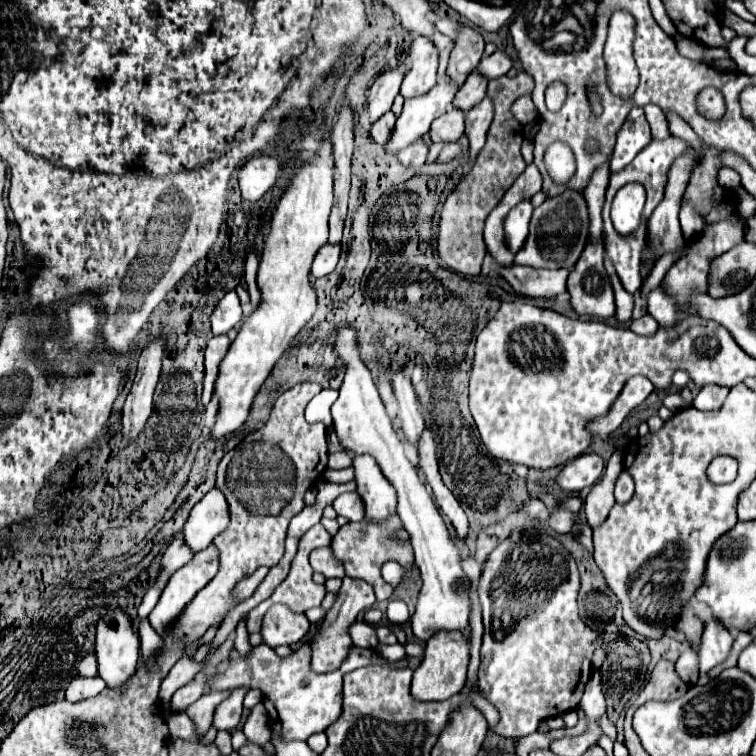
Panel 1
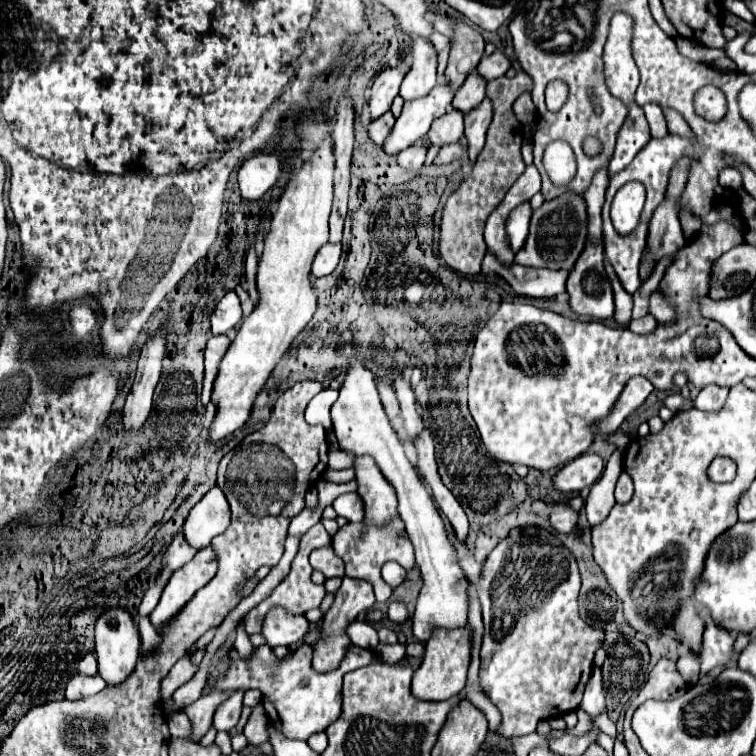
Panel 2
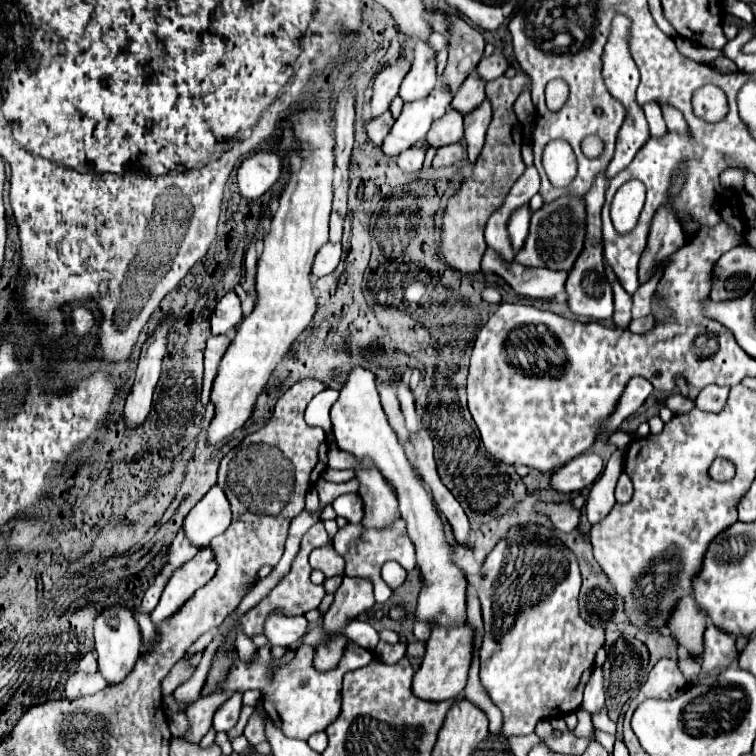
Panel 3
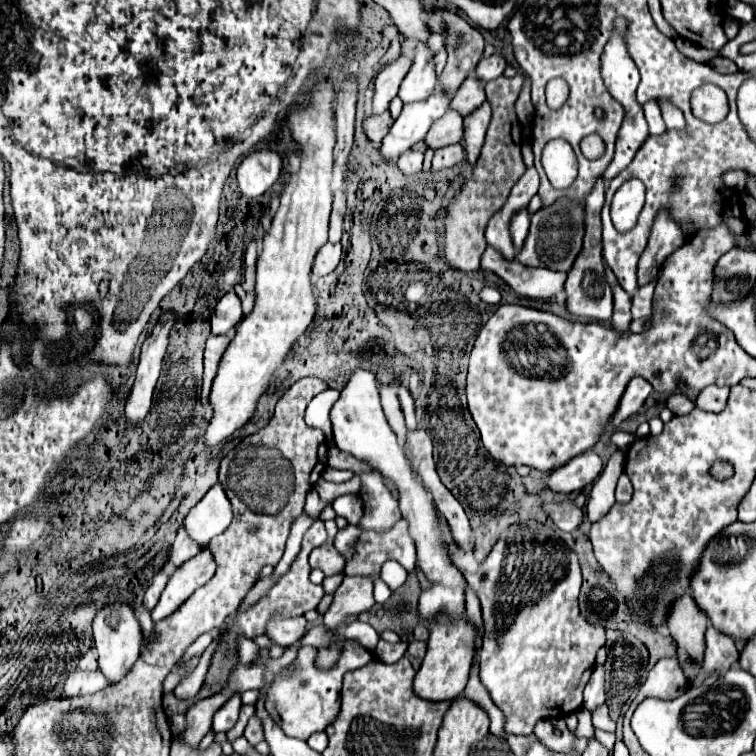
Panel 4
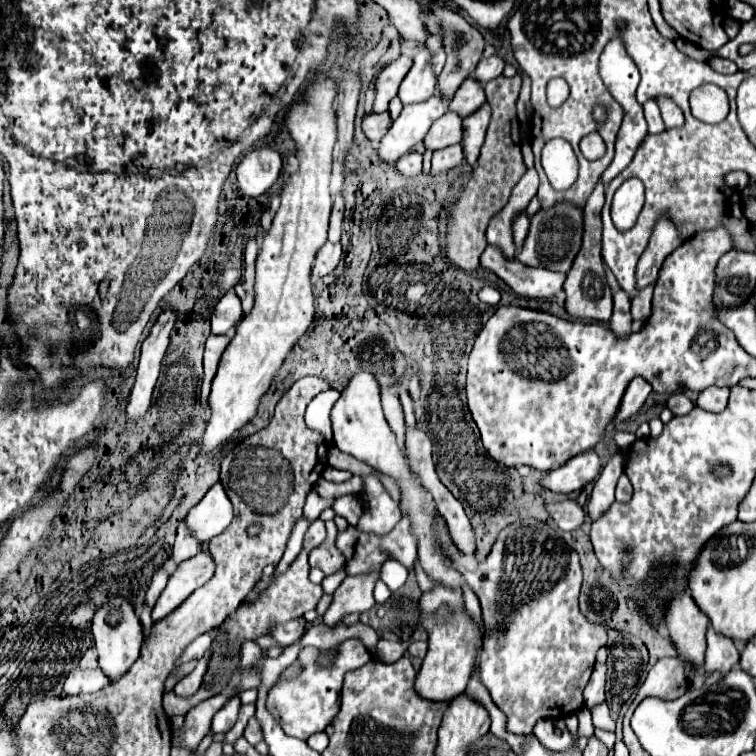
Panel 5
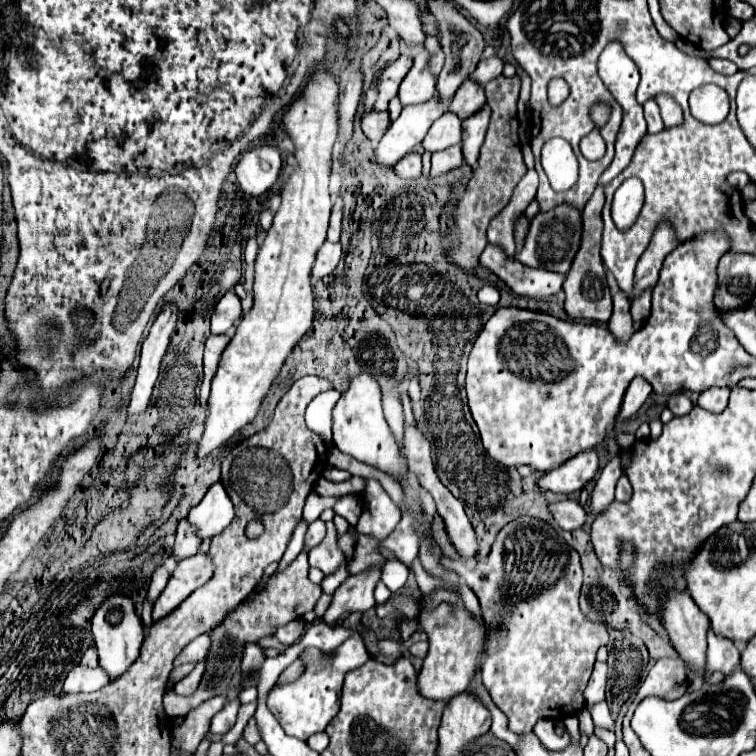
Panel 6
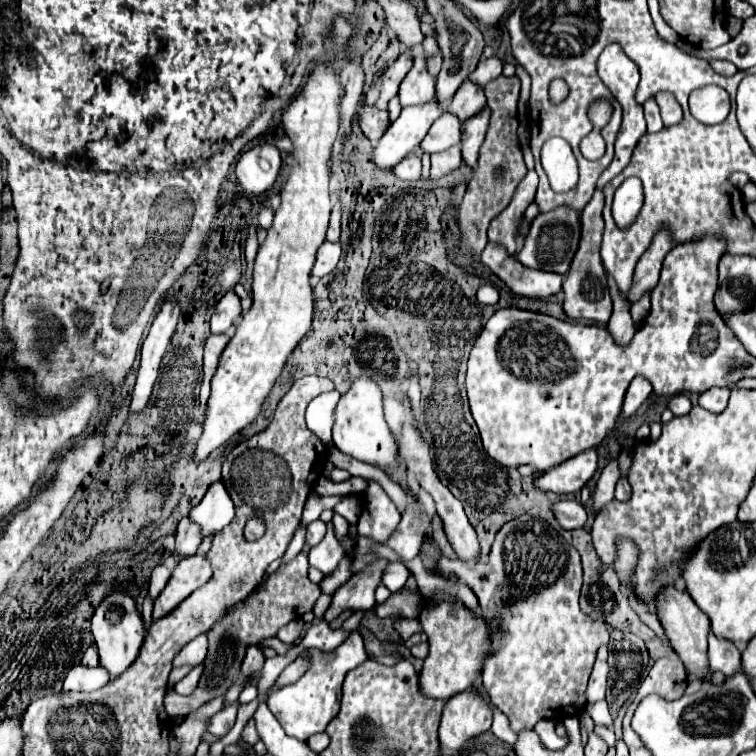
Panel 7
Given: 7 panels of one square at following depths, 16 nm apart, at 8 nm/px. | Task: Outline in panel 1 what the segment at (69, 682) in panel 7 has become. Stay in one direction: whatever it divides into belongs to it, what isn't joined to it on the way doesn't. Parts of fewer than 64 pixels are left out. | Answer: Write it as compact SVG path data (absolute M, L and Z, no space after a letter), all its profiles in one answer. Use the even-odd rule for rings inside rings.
M74 676L66 688L66 700L70 702L78 702L78 700L86 700L90 696L100 694L106 688L104 680L100 676L94 678L84 678L84 676Z

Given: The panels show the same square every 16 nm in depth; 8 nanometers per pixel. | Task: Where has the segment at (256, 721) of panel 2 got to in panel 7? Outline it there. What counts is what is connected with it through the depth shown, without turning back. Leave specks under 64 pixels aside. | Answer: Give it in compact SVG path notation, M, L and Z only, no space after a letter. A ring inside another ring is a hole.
M248 720L246 722L246 726L244 726L244 730L242 730L242 740L246 742L246 744L256 744L260 738L258 738L258 732L256 732L256 726L254 726L254 720Z

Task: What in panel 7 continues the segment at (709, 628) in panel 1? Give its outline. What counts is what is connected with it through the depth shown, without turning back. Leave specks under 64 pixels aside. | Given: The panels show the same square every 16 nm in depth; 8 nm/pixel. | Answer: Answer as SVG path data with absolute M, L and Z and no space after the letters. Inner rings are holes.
M710 634L708 638L708 658L710 658L710 670L724 672L726 676L734 676L736 672L742 670L742 660L740 660L740 650L722 638L716 638Z

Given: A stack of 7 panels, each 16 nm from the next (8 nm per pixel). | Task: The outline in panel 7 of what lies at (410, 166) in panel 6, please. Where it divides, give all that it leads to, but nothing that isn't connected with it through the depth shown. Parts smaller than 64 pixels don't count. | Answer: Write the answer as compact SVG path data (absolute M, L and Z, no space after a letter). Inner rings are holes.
M416 154L406 156L396 168L394 168L394 176L404 180L404 182L416 182L420 180L420 158Z

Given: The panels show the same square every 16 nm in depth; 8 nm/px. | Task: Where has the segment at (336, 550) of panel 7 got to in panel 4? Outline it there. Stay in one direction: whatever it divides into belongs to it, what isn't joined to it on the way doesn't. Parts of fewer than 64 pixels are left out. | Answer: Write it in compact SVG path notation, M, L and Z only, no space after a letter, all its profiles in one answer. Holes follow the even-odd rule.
M334 520L326 522L326 532L328 532L328 540L310 552L310 566L320 568L326 576L332 576L336 572L342 572L344 568L344 558L334 548L334 536L338 532Z

